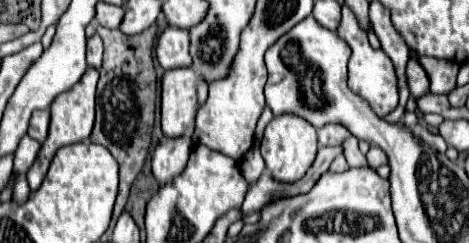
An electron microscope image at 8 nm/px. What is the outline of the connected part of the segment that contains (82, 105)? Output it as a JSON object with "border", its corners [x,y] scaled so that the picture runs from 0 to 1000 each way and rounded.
{"border":[[[188,280],[183,305],[175,313],[175,329],[145,379],[128,387],[115,420],[111,420],[111,494],[107,494],[107,535],[102,535],[102,568],[90,593],[90,617],[72,667],[72,683],[60,700],[60,757],[64,774],[77,790],[94,741],[94,716],[102,708],[102,683],[119,634],[119,617],[128,601],[141,593],[166,593],[192,568],[196,551],[196,519],[200,519],[200,444],[205,444],[205,337],[209,337],[209,288]]]}

